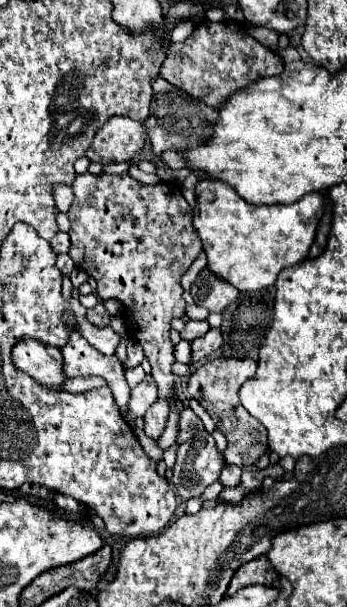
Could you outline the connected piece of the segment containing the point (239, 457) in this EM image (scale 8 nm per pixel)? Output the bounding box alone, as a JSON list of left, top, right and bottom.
[187,358,267,466]

